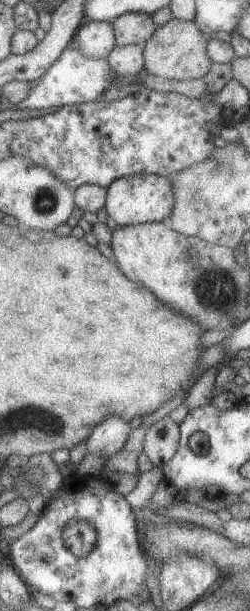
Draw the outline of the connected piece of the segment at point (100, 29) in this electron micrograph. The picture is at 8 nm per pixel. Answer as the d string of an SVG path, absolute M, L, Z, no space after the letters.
M85 21L71 39L71 47L81 51L81 55L93 59L106 59L116 46L115 32L110 21Z

